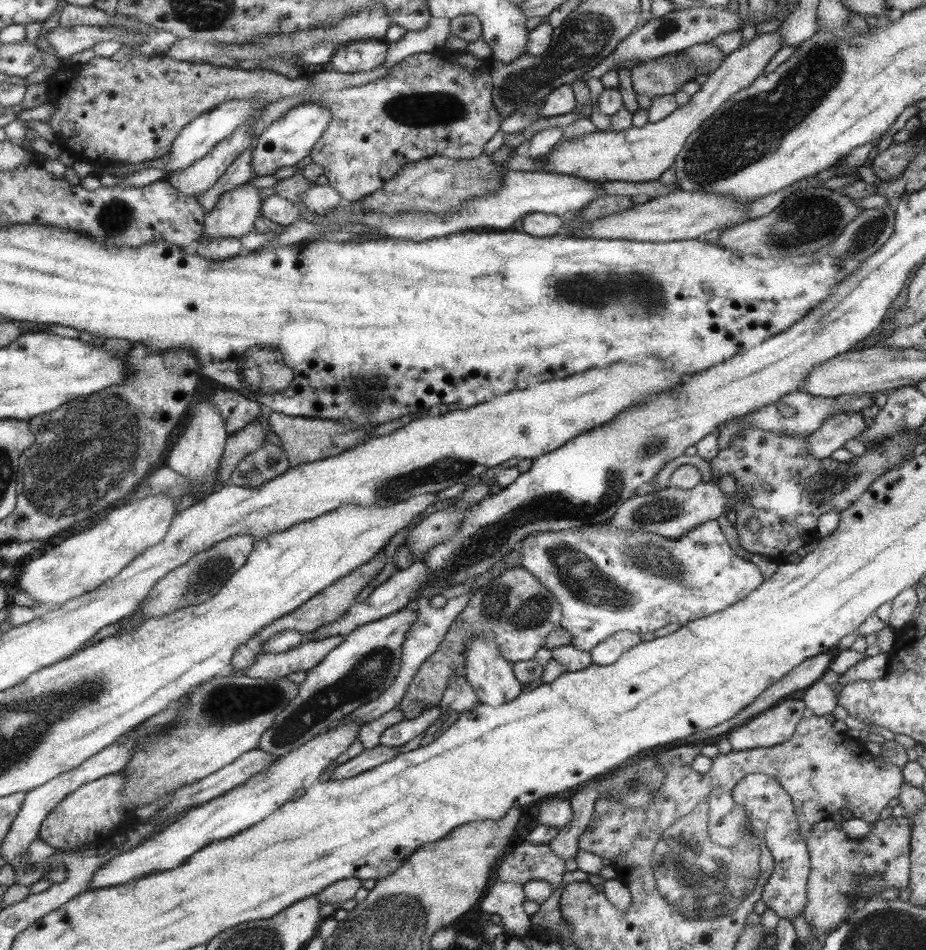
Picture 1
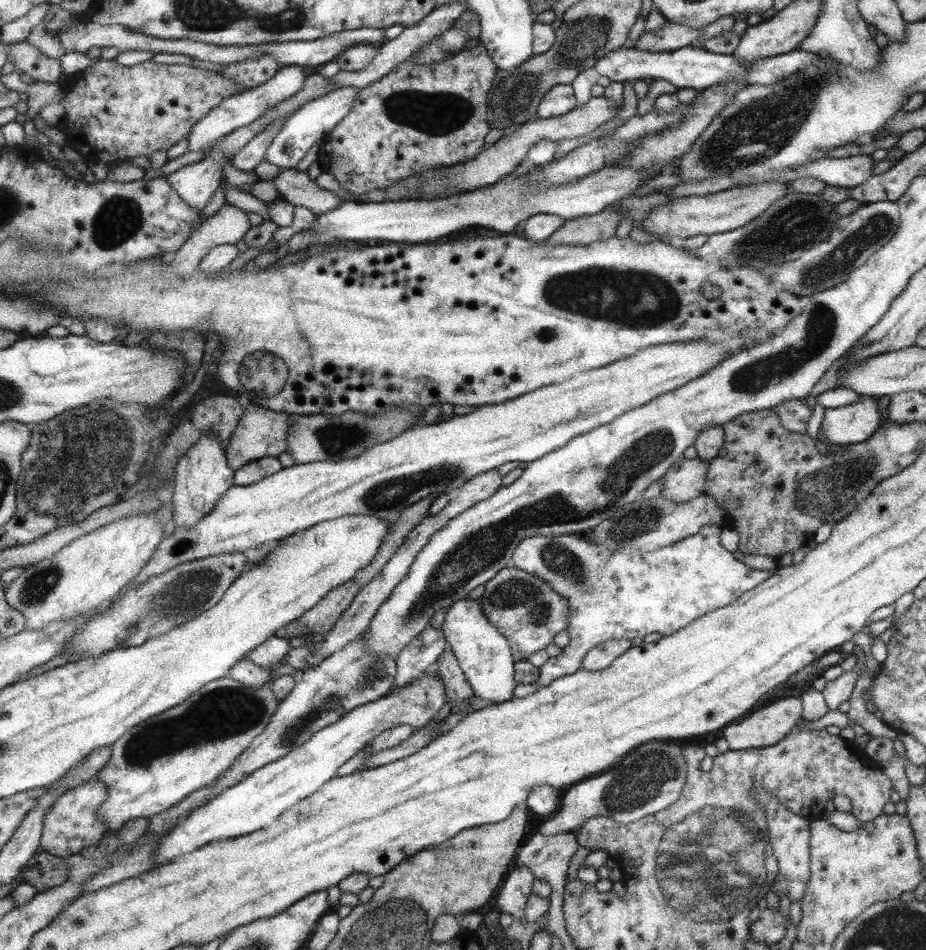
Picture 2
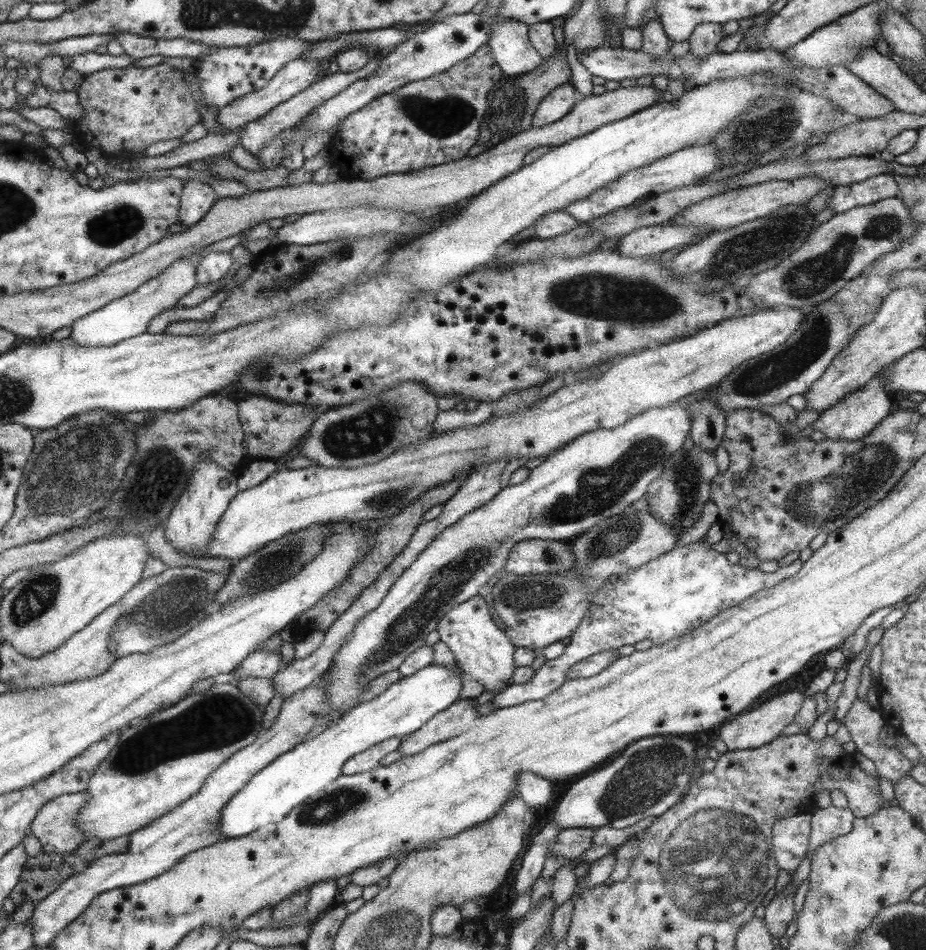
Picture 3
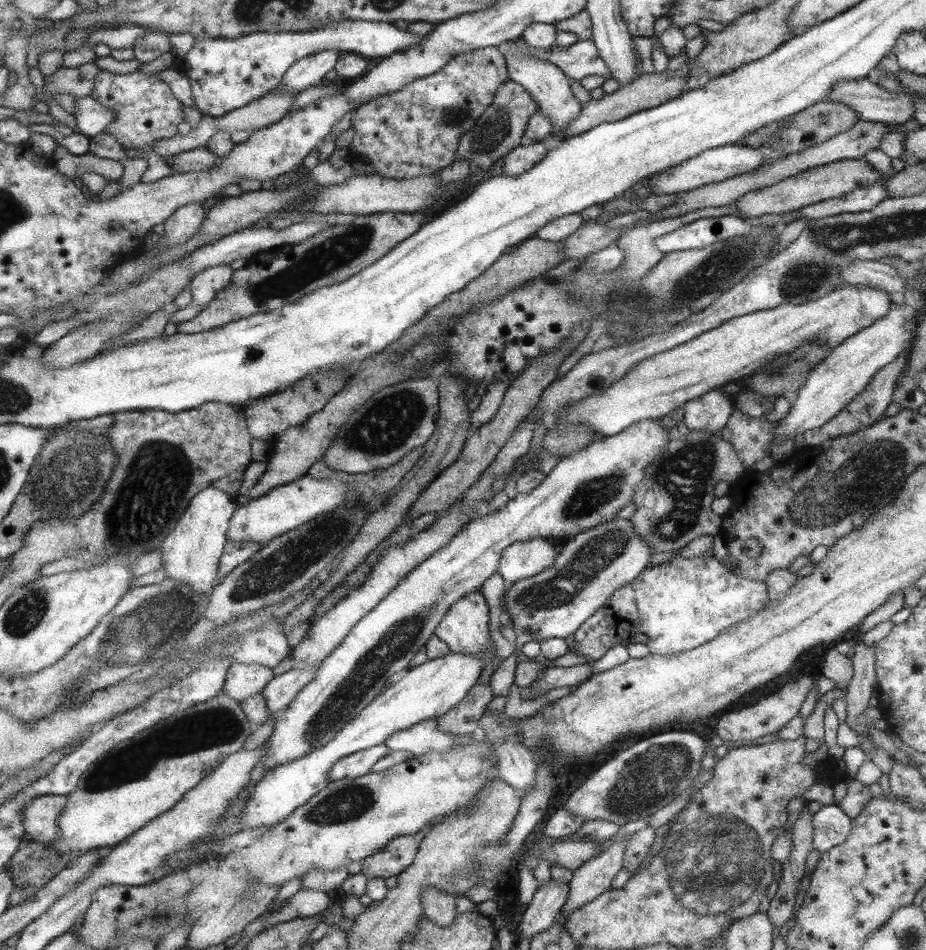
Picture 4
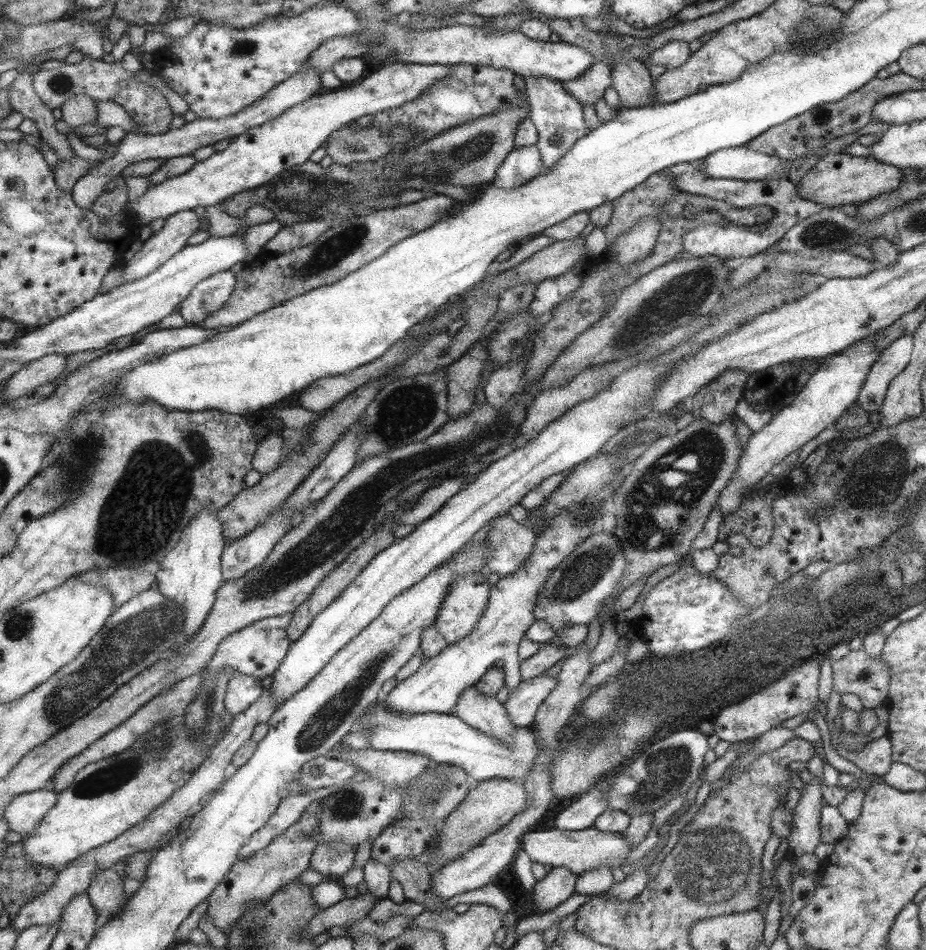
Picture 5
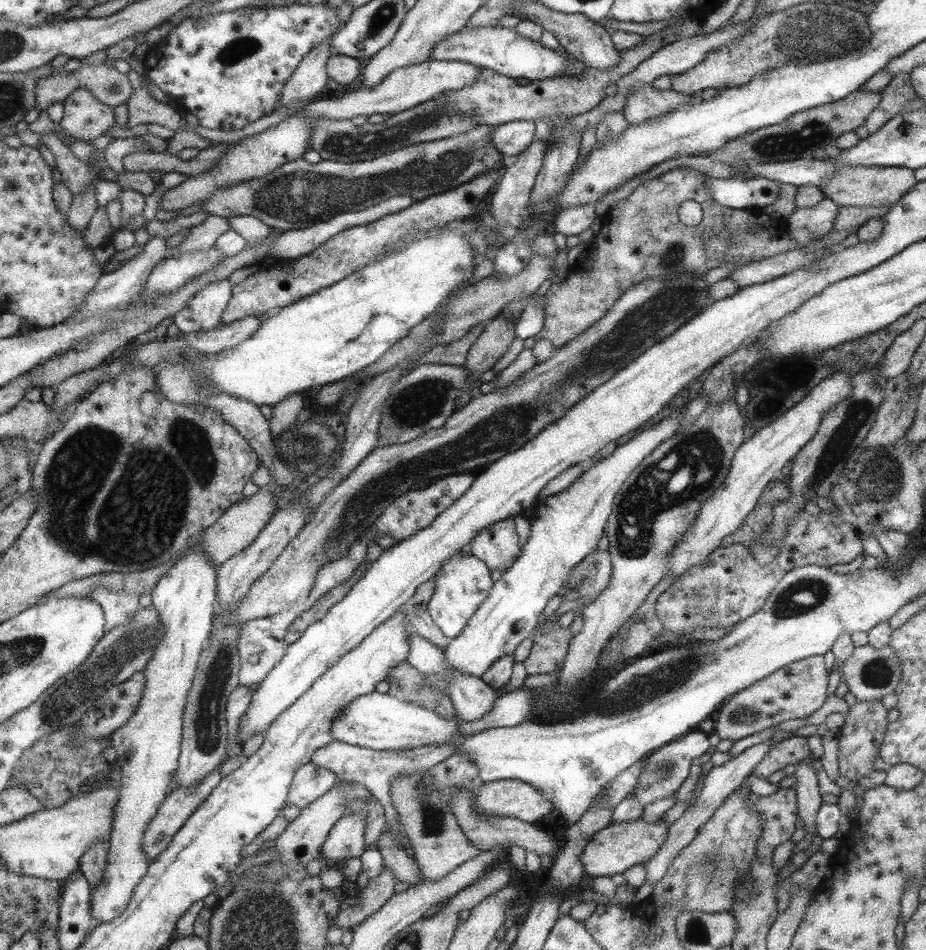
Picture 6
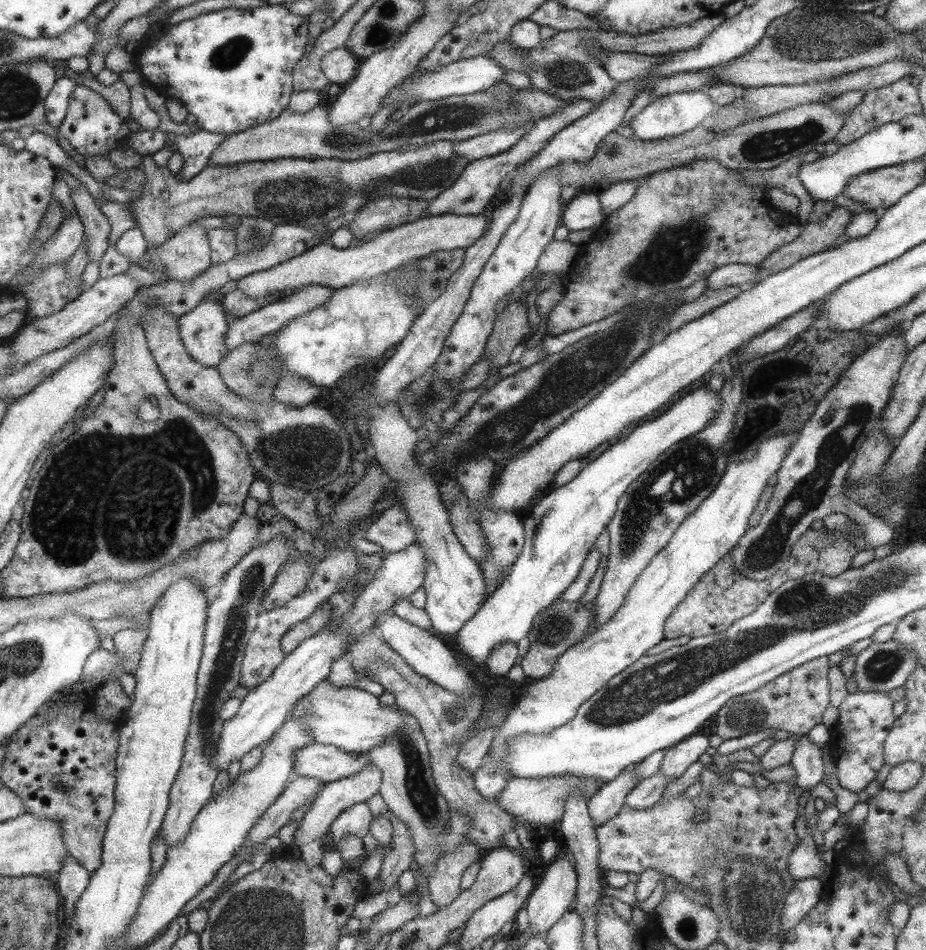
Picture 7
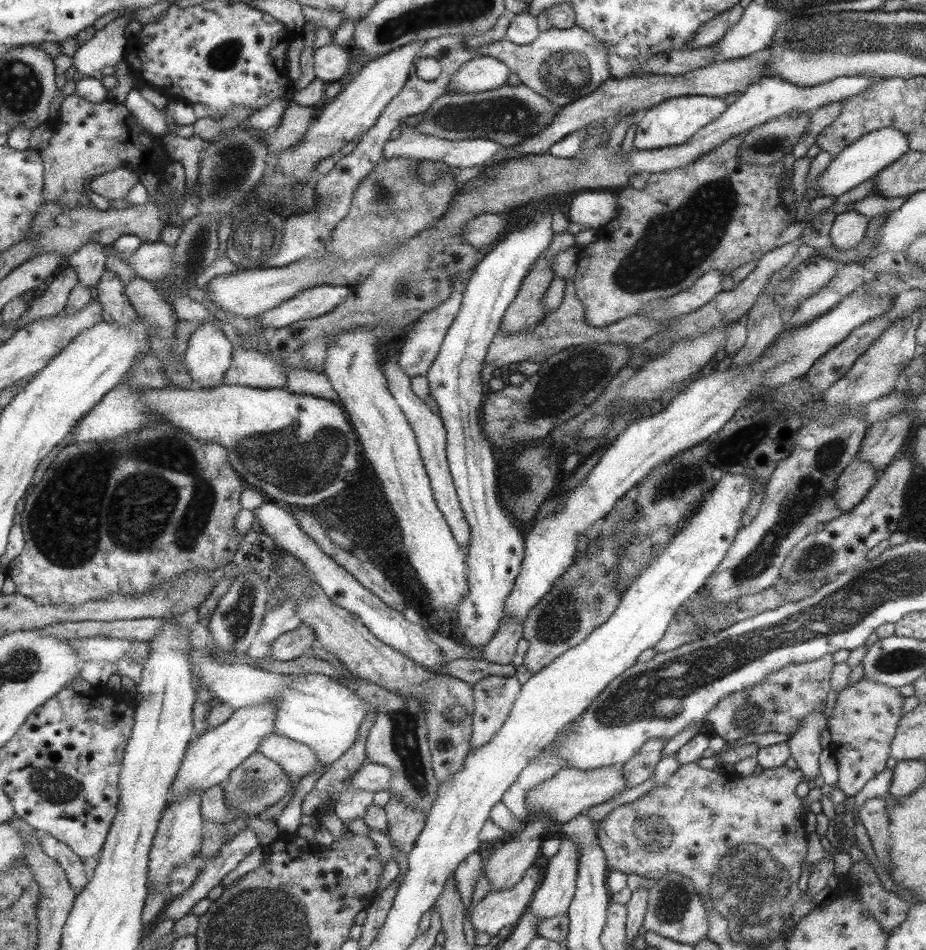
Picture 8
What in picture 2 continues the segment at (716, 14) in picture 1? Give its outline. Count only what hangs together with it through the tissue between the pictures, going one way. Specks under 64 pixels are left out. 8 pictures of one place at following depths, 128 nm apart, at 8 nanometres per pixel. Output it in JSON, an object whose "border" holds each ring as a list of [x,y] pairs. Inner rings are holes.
{"border":[[[666,22],[654,32],[642,32],[636,42],[630,47],[644,52],[672,52],[688,47],[690,42],[701,36],[701,27],[687,27],[687,25]]]}

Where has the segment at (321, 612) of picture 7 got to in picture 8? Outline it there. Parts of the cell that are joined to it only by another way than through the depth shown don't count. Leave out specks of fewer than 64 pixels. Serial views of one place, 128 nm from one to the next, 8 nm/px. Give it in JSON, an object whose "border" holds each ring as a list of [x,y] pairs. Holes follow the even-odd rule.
{"border":[[[299,623],[297,628],[277,636],[269,646],[269,656],[279,661],[290,661],[309,652],[316,644],[316,636],[309,625]]]}

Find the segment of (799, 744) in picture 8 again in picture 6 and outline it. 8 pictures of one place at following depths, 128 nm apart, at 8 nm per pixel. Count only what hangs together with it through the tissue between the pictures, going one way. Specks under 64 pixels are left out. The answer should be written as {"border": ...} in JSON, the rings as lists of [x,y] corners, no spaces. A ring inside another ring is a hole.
{"border":[[[810,753],[807,758],[799,760],[794,766],[794,776],[796,783],[794,790],[797,791],[797,804],[800,810],[797,811],[797,816],[803,824],[805,834],[813,834],[816,836],[815,830],[815,814],[819,810],[819,806],[823,803],[821,794],[819,794],[817,776],[813,770],[813,759],[815,757]]]}

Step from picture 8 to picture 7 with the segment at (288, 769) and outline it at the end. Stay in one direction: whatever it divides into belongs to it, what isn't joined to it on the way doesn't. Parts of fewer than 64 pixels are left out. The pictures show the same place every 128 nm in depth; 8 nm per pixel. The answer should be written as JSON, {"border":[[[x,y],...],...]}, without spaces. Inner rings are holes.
{"border":[[[312,743],[293,752],[292,771],[297,775],[329,783],[353,776],[367,764],[370,764],[367,753],[353,756],[337,746]]]}

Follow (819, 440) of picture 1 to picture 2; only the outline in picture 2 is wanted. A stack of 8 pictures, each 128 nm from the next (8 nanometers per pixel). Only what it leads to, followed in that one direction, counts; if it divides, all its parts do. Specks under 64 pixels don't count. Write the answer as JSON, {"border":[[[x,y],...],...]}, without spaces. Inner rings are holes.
{"border":[[[861,395],[859,402],[825,409],[821,420],[821,434],[827,444],[847,445],[867,440],[881,424],[877,399]]]}

